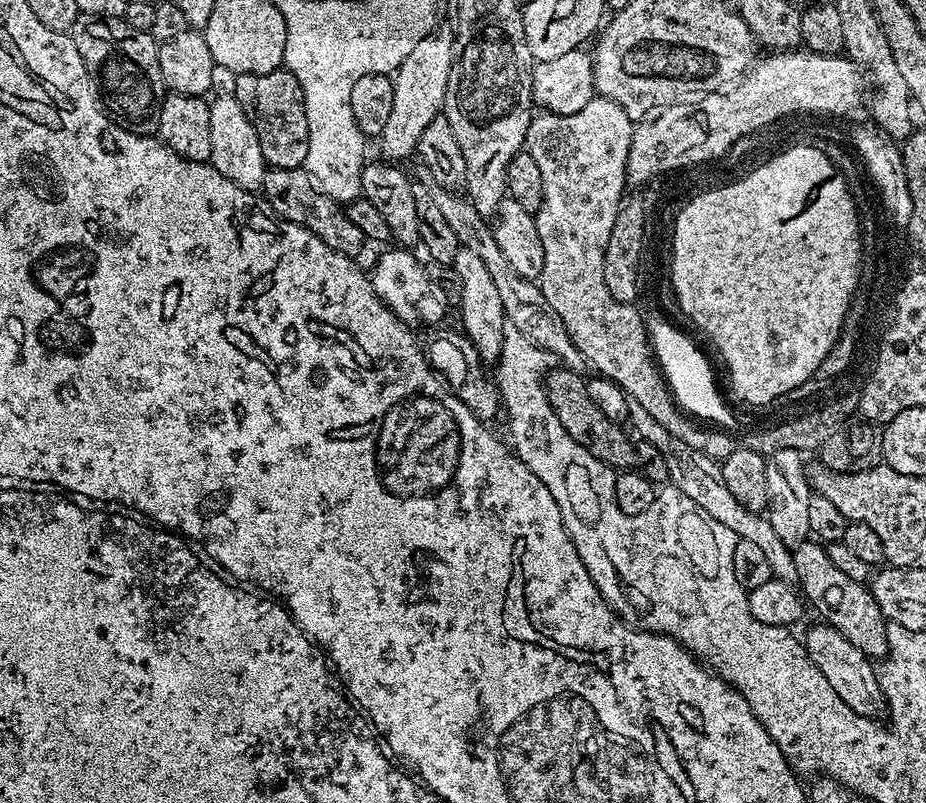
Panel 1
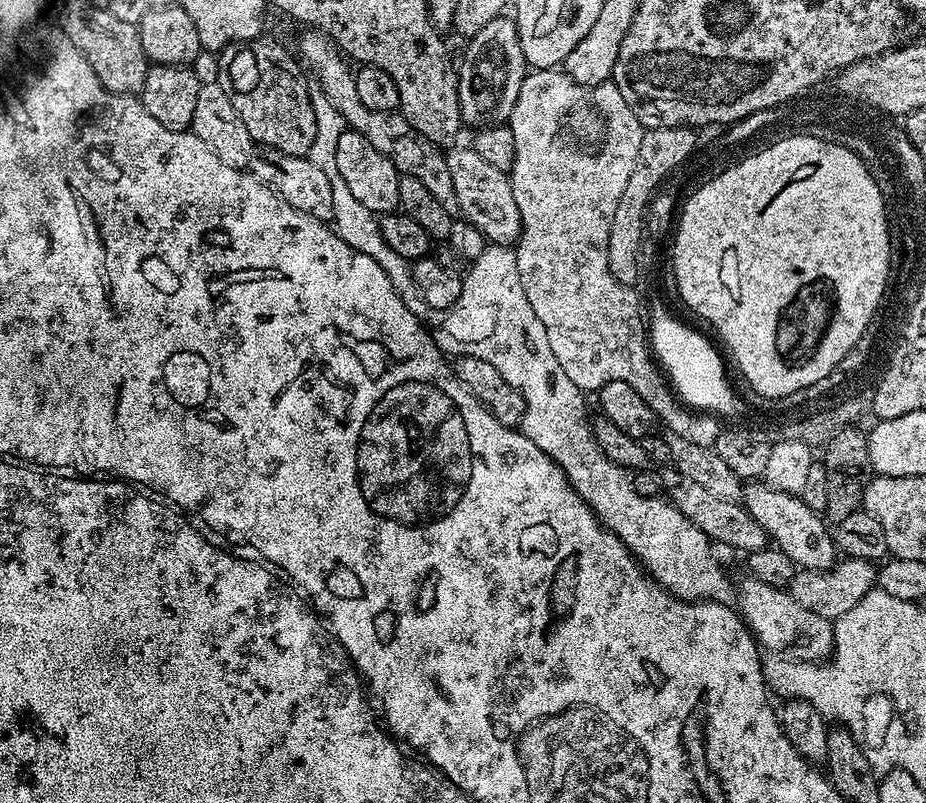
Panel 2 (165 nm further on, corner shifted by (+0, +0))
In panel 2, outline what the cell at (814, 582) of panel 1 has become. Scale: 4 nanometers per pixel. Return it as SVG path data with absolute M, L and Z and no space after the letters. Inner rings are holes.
M748 482L743 485L742 503L754 522L768 533L769 541L784 551L797 569L827 572L837 563L836 541L829 525L799 495L782 493L765 482Z

